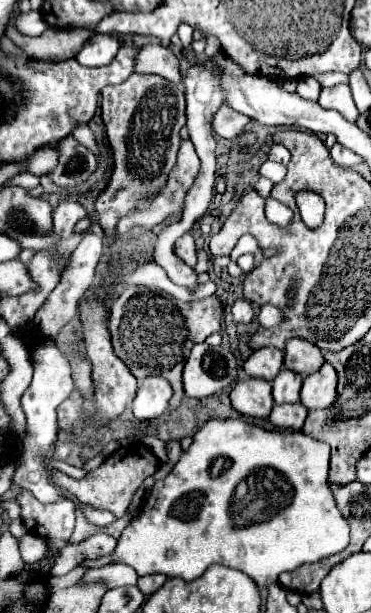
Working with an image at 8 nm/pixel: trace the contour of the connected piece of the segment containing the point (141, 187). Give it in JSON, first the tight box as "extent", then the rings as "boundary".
{"extent":[95,73,185,239],"boundary":[[[135,73],[127,81],[109,85],[101,91],[101,109],[107,137],[113,147],[115,169],[107,189],[99,195],[95,209],[107,237],[113,239],[117,221],[135,209],[143,197],[157,193],[177,161],[179,129],[185,125],[183,87],[169,83],[159,75]]]}

